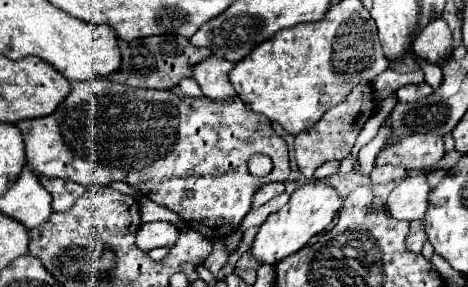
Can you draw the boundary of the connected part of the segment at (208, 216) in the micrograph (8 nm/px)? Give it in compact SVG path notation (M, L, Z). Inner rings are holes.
M97 78L97 80L87 80L87 82L73 82L71 84L71 92L69 96L63 100L63 104L59 104L59 108L45 116L45 118L35 118L35 120L21 120L17 126L23 134L25 140L25 152L27 152L27 164L39 174L39 176L47 176L47 178L63 178L63 180L71 180L83 186L105 186L111 180L121 180L127 182L129 186L137 188L139 192L143 192L145 196L149 196L153 202L177 212L183 222L191 224L193 230L199 230L205 238L213 240L213 238L227 238L231 232L235 232L239 228L241 218L251 210L251 200L253 194L267 182L285 182L289 176L289 152L287 152L287 142L273 130L271 120L263 114L253 114L251 108L247 108L239 96L229 98L229 100L211 100L207 96L199 96L199 98L191 98L181 94L179 90L139 90L139 88L129 88L117 82L111 82L107 78ZM253 154L267 154L273 160L273 172L265 178L255 178L249 174L247 170L247 160Z

